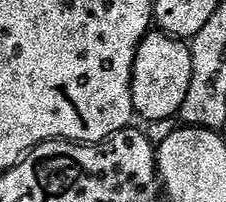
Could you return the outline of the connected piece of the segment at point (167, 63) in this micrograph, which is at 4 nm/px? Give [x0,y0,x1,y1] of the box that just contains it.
[131,30,193,123]

